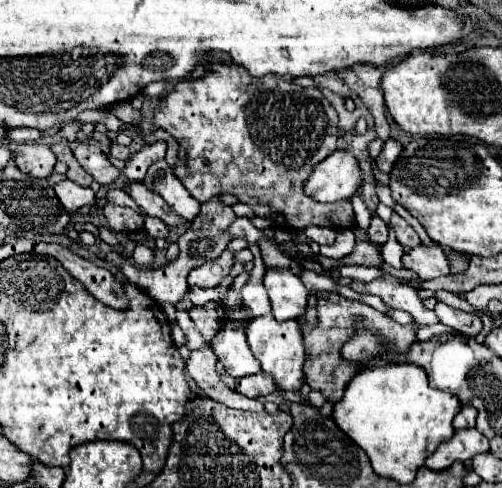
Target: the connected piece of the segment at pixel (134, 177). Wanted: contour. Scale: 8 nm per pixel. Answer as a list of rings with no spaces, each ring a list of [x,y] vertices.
[[[156,141],[152,145],[144,145],[140,151],[136,151],[124,167],[124,173],[128,177],[126,183],[130,181],[142,181],[142,177],[146,175],[146,169],[160,159],[164,159],[166,155],[166,143],[164,141]]]

